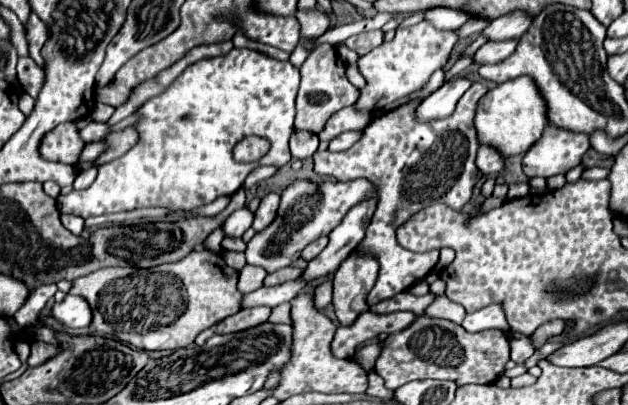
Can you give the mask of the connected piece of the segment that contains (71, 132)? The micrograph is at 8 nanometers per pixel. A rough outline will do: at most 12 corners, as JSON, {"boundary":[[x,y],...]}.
{"boundary":[[62,123],[42,139],[40,155],[76,165],[86,143],[74,123]]}

